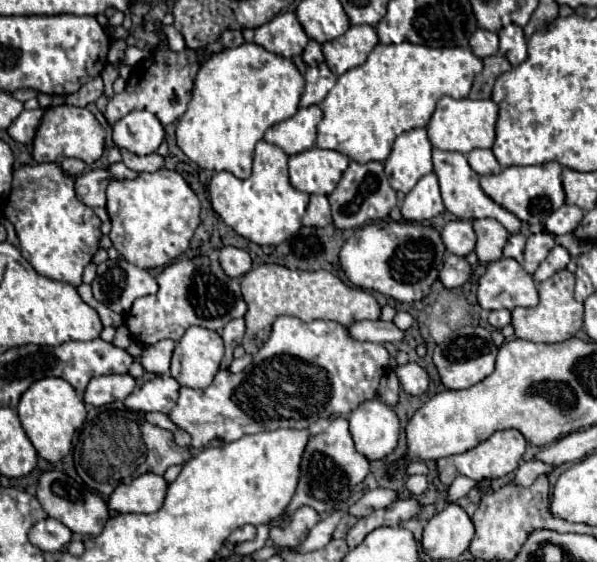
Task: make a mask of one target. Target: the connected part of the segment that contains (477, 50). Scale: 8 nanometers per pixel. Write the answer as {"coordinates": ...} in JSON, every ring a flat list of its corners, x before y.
{"coordinates":[[477,29,471,39,469,39,471,51,479,57,485,59,489,55,495,55,499,51,499,41,497,41,497,33,487,31,487,29]]}

